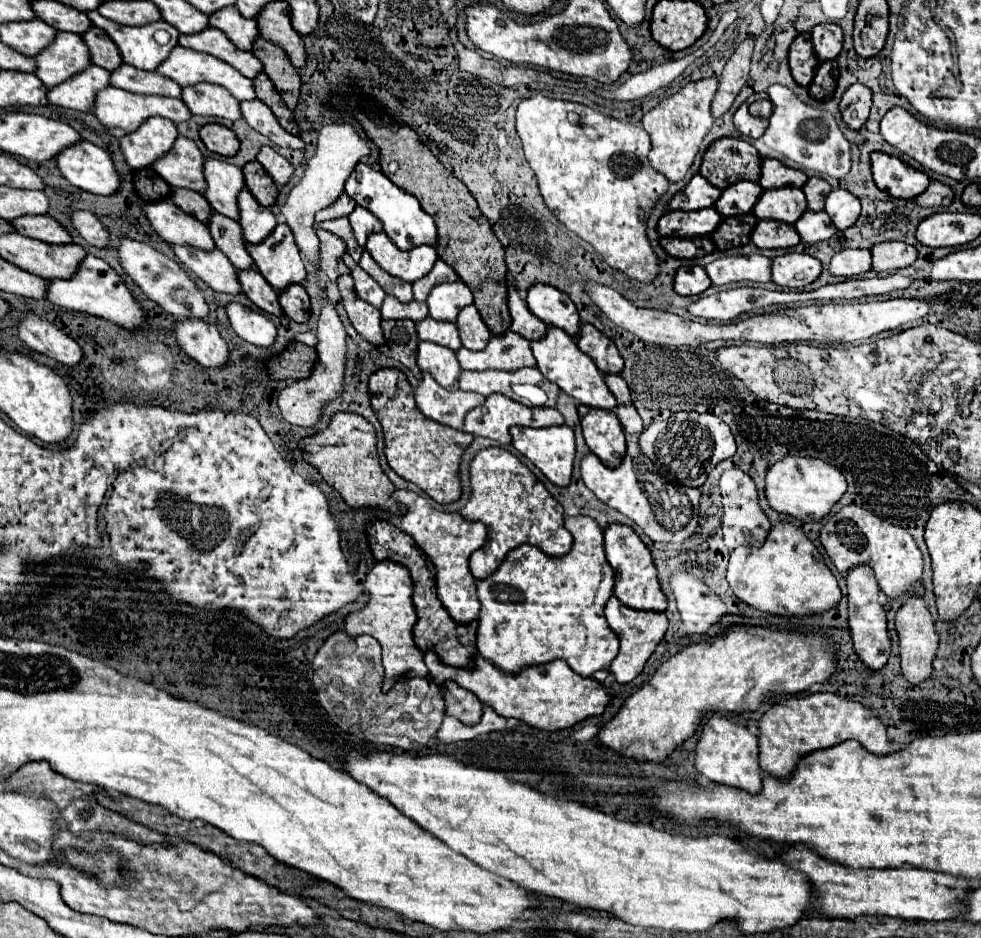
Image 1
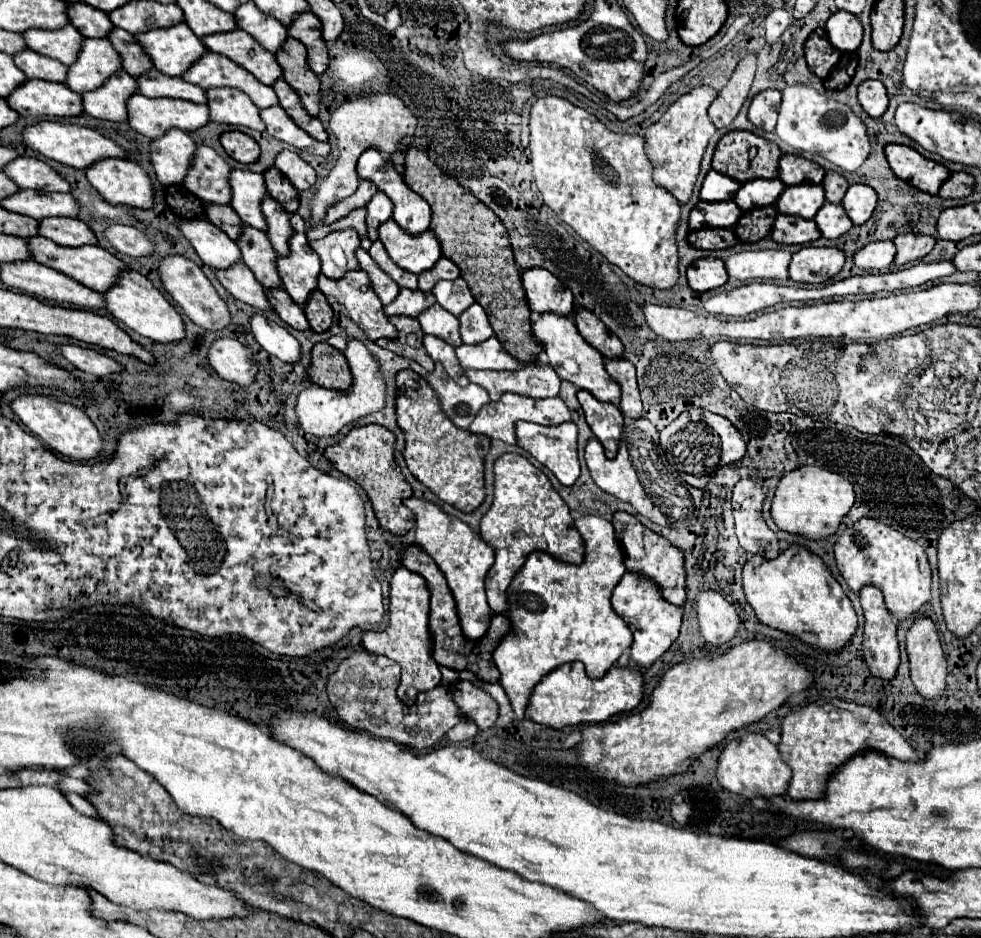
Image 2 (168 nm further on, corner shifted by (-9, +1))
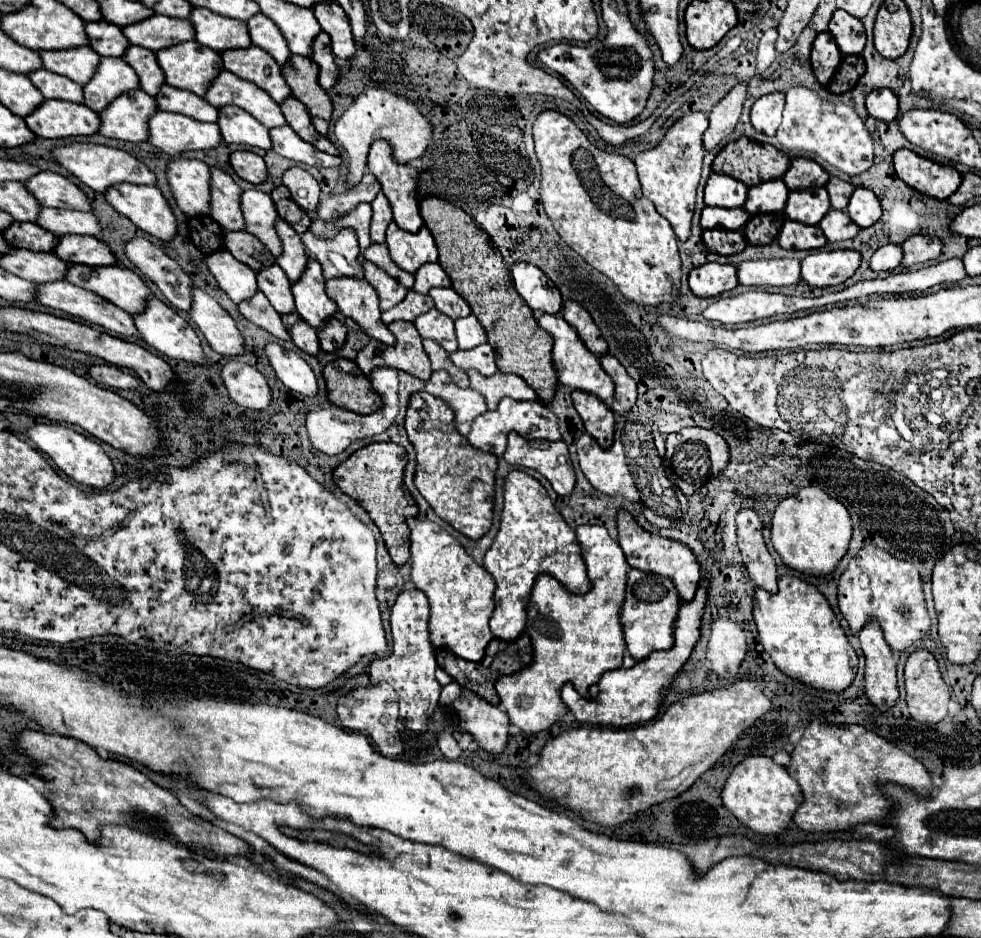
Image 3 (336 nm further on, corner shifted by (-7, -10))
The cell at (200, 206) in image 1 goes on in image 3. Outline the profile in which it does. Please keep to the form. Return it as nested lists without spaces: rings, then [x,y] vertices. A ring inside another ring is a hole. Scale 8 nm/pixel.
[[[230,231],[224,233],[226,249],[242,263],[246,263],[250,269],[260,271],[264,267],[270,267],[276,263],[276,257],[248,231]]]

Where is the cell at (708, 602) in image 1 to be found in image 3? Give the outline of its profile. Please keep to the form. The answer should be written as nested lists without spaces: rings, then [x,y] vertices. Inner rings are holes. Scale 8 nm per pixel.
[[[716,619],[712,623],[712,635],[710,635],[710,643],[708,643],[708,661],[712,663],[712,671],[722,677],[722,679],[734,679],[740,671],[740,665],[746,657],[746,651],[748,651],[748,643],[746,643],[746,637],[744,637],[744,631],[732,623],[730,619]]]

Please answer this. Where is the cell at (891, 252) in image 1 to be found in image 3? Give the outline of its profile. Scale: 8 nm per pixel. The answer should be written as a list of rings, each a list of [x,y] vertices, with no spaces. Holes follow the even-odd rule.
[[[914,235],[912,239],[906,239],[902,247],[904,247],[902,265],[910,267],[910,265],[928,263],[928,261],[938,259],[942,251],[942,241],[936,237],[928,237],[928,235]]]

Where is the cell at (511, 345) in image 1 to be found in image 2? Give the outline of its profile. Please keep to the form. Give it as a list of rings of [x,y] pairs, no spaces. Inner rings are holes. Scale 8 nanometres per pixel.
[[[496,336],[484,340],[482,344],[474,344],[474,346],[458,346],[456,348],[456,356],[460,360],[460,366],[464,370],[468,368],[476,368],[476,370],[514,370],[514,368],[522,368],[524,362],[518,362],[512,354],[508,354],[502,344],[498,342]]]

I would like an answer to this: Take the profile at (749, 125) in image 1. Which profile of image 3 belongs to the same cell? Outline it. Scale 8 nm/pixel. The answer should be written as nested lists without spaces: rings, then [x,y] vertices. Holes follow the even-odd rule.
[[[768,93],[760,97],[750,111],[750,119],[756,131],[764,135],[774,135],[784,111],[784,93]]]

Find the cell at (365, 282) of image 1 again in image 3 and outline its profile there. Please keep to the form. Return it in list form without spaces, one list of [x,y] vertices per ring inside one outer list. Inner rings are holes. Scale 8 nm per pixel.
[[[360,259],[360,263],[362,263],[362,267],[364,267],[364,271],[366,271],[366,281],[378,291],[378,295],[380,295],[380,309],[382,311],[388,311],[388,309],[392,309],[394,305],[398,305],[404,297],[406,297],[406,293],[408,293],[408,289],[404,289],[404,285],[400,285],[396,279],[392,279],[386,271],[382,271],[380,267],[376,267],[374,263],[370,263],[368,259]]]

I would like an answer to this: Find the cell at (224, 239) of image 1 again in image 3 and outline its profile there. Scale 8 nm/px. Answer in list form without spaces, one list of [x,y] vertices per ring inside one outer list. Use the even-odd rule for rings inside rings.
[[[278,265],[258,271],[256,277],[258,277],[258,289],[268,297],[268,301],[280,315],[294,311],[292,291],[288,291],[288,287],[292,287],[292,283],[288,281],[286,273]]]

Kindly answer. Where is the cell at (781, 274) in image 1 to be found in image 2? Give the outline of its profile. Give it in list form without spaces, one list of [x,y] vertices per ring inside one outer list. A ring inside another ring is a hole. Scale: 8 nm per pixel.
[[[802,248],[792,256],[790,280],[820,284],[836,276],[844,266],[844,254],[838,248]]]

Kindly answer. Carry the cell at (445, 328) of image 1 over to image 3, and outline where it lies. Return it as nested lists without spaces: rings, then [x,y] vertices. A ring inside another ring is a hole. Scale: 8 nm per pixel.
[[[430,309],[428,313],[420,315],[416,321],[414,321],[418,333],[422,335],[422,339],[432,339],[436,343],[440,343],[448,353],[456,351],[458,349],[458,343],[456,343],[456,333],[454,333],[454,321],[440,313],[438,309]]]

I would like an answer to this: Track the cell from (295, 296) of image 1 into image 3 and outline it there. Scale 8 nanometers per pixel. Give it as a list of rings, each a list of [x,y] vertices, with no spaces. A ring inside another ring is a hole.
[[[330,319],[330,321],[318,331],[322,351],[334,353],[336,349],[344,347],[344,343],[346,343],[346,333],[348,333],[348,329],[346,329],[344,323],[340,323],[338,319]]]

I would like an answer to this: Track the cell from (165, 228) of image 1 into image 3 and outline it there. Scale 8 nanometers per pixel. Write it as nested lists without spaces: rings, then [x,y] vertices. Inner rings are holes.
[[[224,249],[216,251],[206,259],[206,263],[218,285],[228,293],[234,303],[242,303],[242,299],[250,299],[250,295],[258,291],[256,273],[248,265],[234,259],[232,253]]]

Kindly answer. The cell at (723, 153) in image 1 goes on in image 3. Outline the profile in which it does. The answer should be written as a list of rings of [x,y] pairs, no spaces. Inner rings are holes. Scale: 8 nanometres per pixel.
[[[748,137],[728,143],[714,159],[712,171],[726,173],[748,187],[778,179],[790,167],[790,157],[768,143],[756,143]]]

